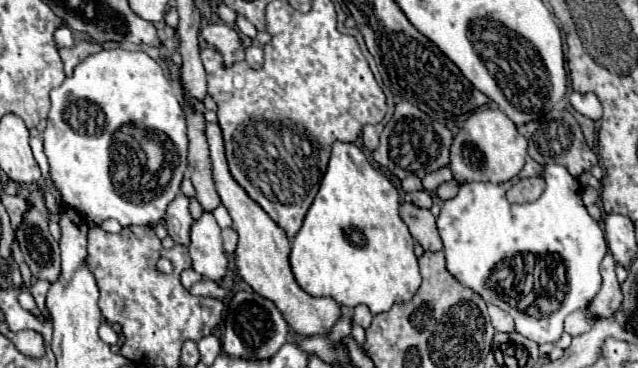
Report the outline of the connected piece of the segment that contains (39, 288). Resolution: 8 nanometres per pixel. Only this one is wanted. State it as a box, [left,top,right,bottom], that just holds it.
[29,281,49,319]

